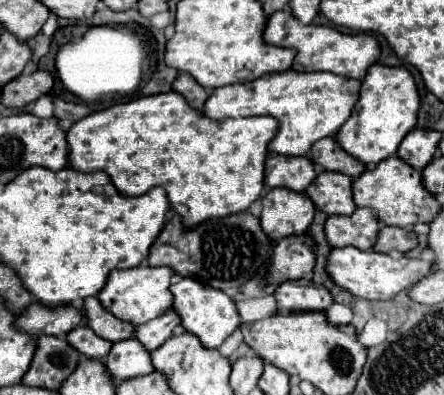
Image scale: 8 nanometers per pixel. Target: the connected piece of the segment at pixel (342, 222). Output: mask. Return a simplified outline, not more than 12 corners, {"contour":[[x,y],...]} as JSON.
{"contour":[[369,208],[329,216],[329,246],[371,250],[379,220]]}

